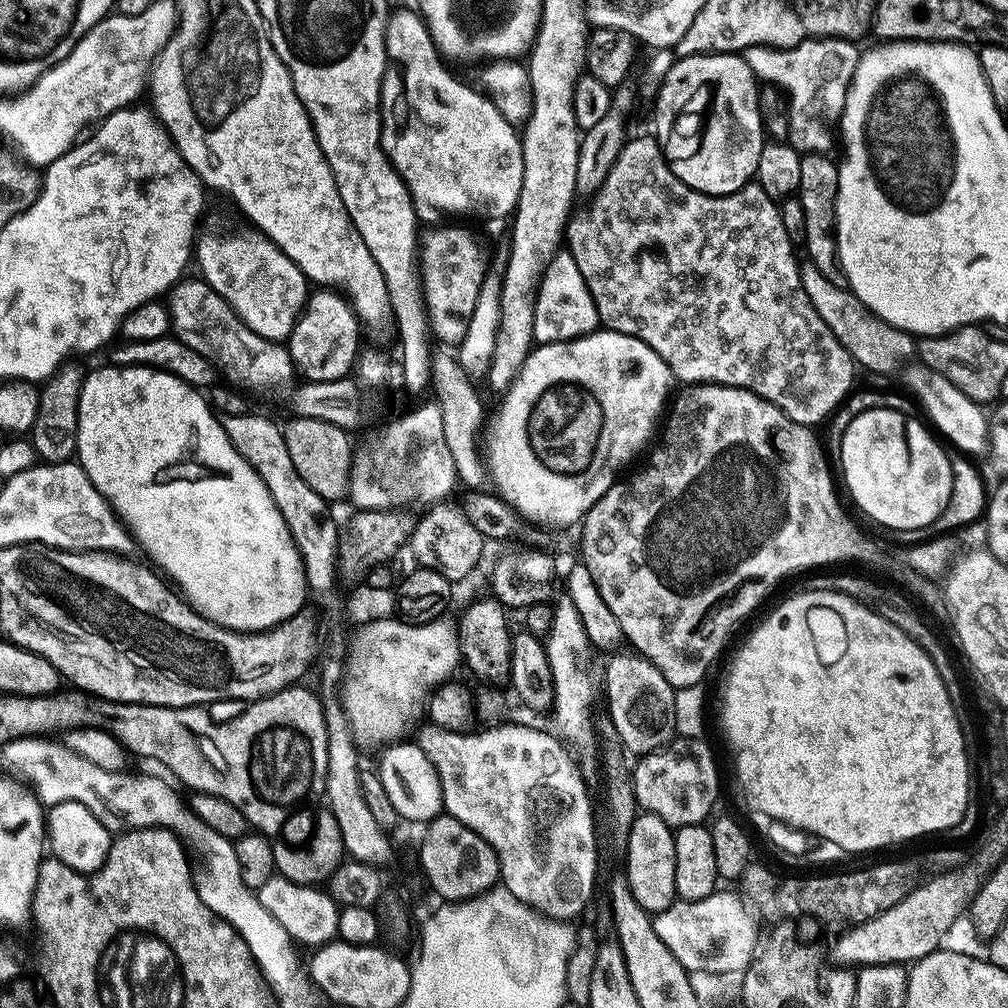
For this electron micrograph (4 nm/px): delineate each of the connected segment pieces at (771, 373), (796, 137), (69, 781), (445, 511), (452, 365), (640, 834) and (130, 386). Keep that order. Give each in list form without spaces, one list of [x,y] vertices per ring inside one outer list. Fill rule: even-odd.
[[[640,136],[637,140],[629,139],[625,143],[624,149],[620,151],[620,156],[616,159],[615,166],[613,166],[610,174],[606,178],[606,182],[603,187],[600,188],[597,193],[595,202],[596,210],[590,214],[591,224],[589,226],[590,234],[588,235],[586,242],[580,242],[576,240],[571,245],[570,251],[572,256],[576,259],[578,270],[581,271],[582,278],[585,280],[586,286],[589,288],[590,294],[593,296],[594,306],[597,307],[597,318],[599,323],[603,325],[609,332],[617,332],[618,334],[626,334],[627,336],[633,336],[638,338],[642,342],[646,342],[646,346],[650,346],[650,350],[654,350],[658,354],[658,358],[662,358],[662,362],[666,362],[666,366],[671,370],[673,377],[680,382],[709,382],[712,384],[729,384],[731,388],[746,388],[749,392],[760,396],[764,400],[768,400],[774,406],[778,406],[785,412],[788,417],[794,422],[799,424],[807,424],[809,426],[817,426],[816,424],[823,425],[825,421],[831,417],[832,413],[844,403],[846,397],[853,391],[854,385],[852,385],[852,368],[854,369],[854,361],[851,354],[847,352],[842,346],[842,342],[838,342],[838,338],[834,338],[834,334],[830,330],[830,326],[826,326],[826,322],[822,322],[822,318],[818,314],[818,310],[814,310],[814,306],[810,302],[810,298],[802,290],[800,285],[800,271],[798,269],[798,262],[792,258],[792,248],[794,248],[794,242],[786,234],[784,229],[784,223],[780,217],[780,208],[775,201],[772,201],[770,197],[764,193],[759,186],[759,183],[749,182],[744,185],[743,188],[739,188],[736,192],[731,192],[729,196],[707,196],[702,194],[698,190],[694,190],[690,186],[686,186],[686,182],[682,182],[674,174],[672,167],[668,165],[667,160],[664,158],[664,154],[661,145],[652,136]]]
[[[825,38],[805,40],[796,48],[773,50],[750,48],[743,53],[752,75],[757,81],[777,84],[788,95],[787,143],[801,154],[824,154],[834,140],[834,129],[844,111],[844,98],[848,92],[849,77],[840,69],[836,56],[857,55],[857,45],[846,40]]]
[[[61,744],[56,754],[49,756],[46,765],[39,768],[36,792],[48,806],[63,801],[76,801],[86,806],[114,834],[146,827],[167,828],[175,833],[191,853],[194,851],[199,856],[198,862],[204,872],[197,871],[194,879],[202,902],[227,921],[250,947],[271,991],[275,990],[276,984],[291,982],[290,975],[300,964],[300,958],[294,952],[294,941],[262,906],[255,891],[242,882],[235,843],[198,818],[185,799],[183,802],[166,781],[156,776],[128,773],[100,768],[66,744]]]
[[[437,502],[427,509],[425,516],[421,515],[416,521],[416,529],[410,537],[410,549],[415,563],[421,568],[429,568],[442,574],[447,580],[464,577],[481,561],[486,537],[471,524],[459,507],[451,508],[451,503]]]
[[[442,356],[431,363],[432,370],[430,372],[430,386],[437,393],[437,403],[443,412],[444,434],[443,443],[449,447],[450,454],[454,457],[454,464],[459,481],[470,488],[479,487],[484,479],[484,468],[482,458],[477,450],[478,444],[474,442],[474,438],[478,436],[481,424],[484,420],[482,414],[482,404],[479,396],[472,388],[473,383],[467,373],[461,368],[457,359],[451,356]]]
[[[641,811],[637,815],[628,839],[626,873],[629,888],[638,906],[646,913],[664,912],[677,899],[674,832],[666,822],[662,822],[662,818],[646,811]]]
[[[149,366],[111,367],[100,368],[97,372],[89,371],[84,377],[80,395],[75,455],[78,457],[80,467],[90,478],[90,482],[103,494],[109,508],[116,513],[123,527],[130,533],[131,539],[133,536],[144,547],[145,554],[153,560],[151,563],[169,581],[172,579],[181,588],[179,591],[187,603],[191,604],[200,615],[213,620],[216,624],[221,624],[224,628],[245,634],[262,632],[298,614],[301,608],[305,607],[307,600],[304,599],[307,598],[308,592],[310,593],[308,575],[304,572],[304,557],[301,556],[300,549],[296,546],[296,539],[293,538],[283,514],[280,513],[279,506],[276,505],[272,491],[268,489],[263,477],[256,472],[256,468],[232,445],[226,430],[220,425],[217,413],[210,407],[209,401],[207,404],[199,396],[201,393],[195,387],[172,376],[168,371]]]

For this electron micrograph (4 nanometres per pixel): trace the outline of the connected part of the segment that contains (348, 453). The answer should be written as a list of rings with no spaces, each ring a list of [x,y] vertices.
[[[293,415],[291,419],[283,421],[282,431],[294,470],[298,470],[302,482],[306,482],[306,486],[315,490],[325,502],[344,500],[349,489],[349,465],[354,449],[353,443],[348,442],[349,433],[318,418]]]

